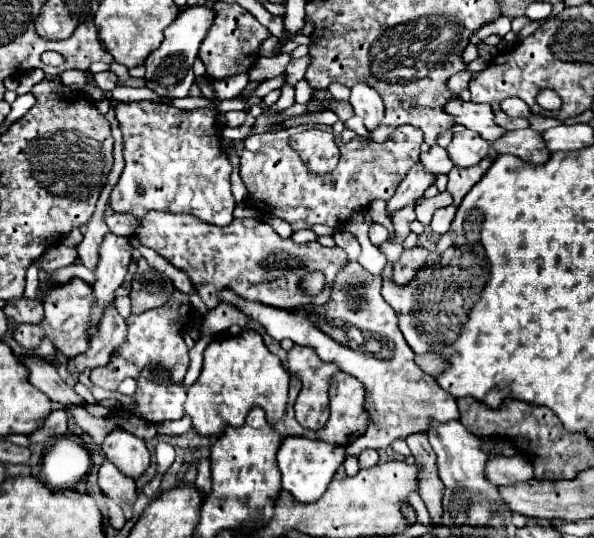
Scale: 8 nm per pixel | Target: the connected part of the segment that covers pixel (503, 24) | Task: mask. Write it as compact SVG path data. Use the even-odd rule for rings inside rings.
M501 16L499 19L491 24L485 25L481 29L477 30L471 36L469 41L470 44L477 44L481 40L484 40L488 36L495 34L501 39L504 38L505 34L511 30L511 19L507 16Z

